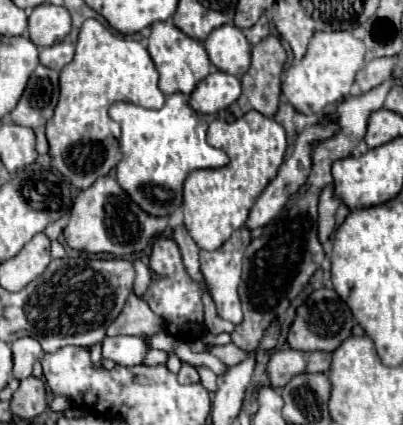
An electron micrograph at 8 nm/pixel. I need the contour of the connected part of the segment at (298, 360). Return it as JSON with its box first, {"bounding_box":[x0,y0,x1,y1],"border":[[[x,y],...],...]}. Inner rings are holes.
{"bounding_box":[266,348,306,388],"border":[[[292,348],[274,352],[266,364],[266,372],[274,388],[286,386],[298,372],[304,372],[304,368],[306,368],[304,354]]]}

